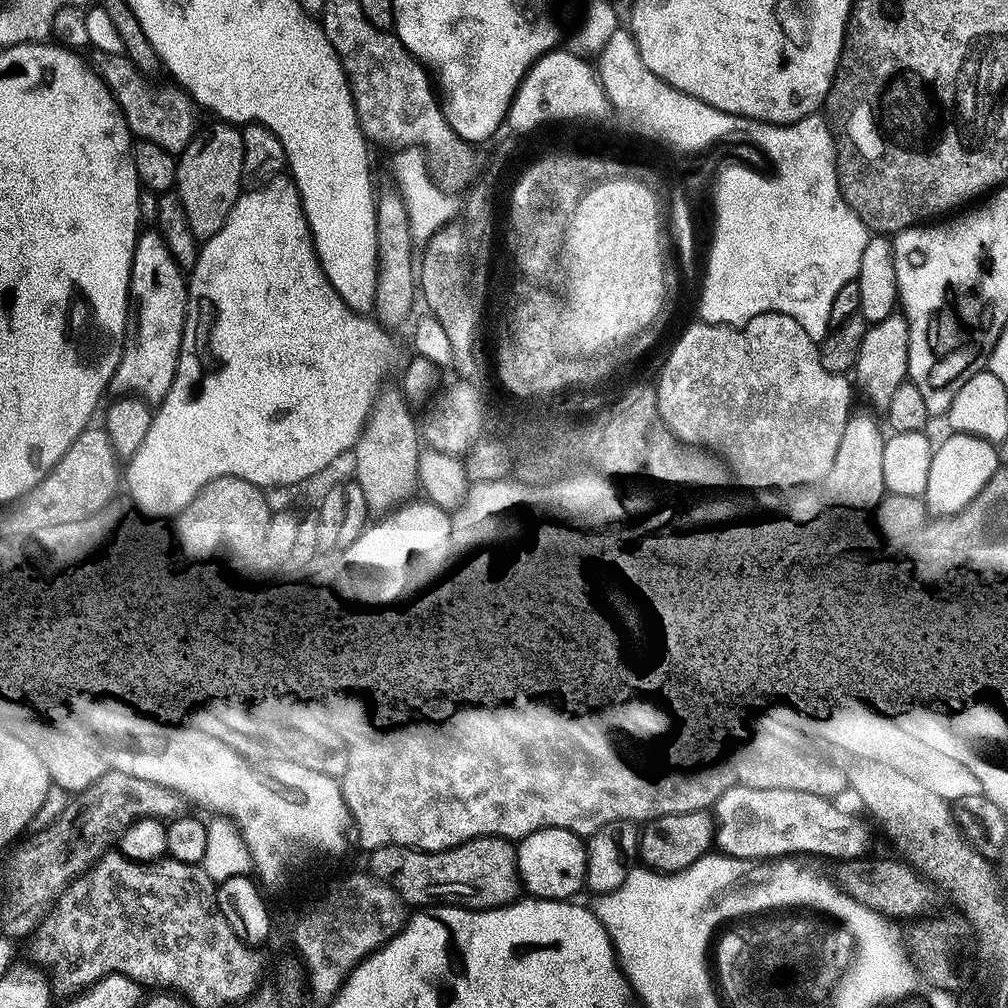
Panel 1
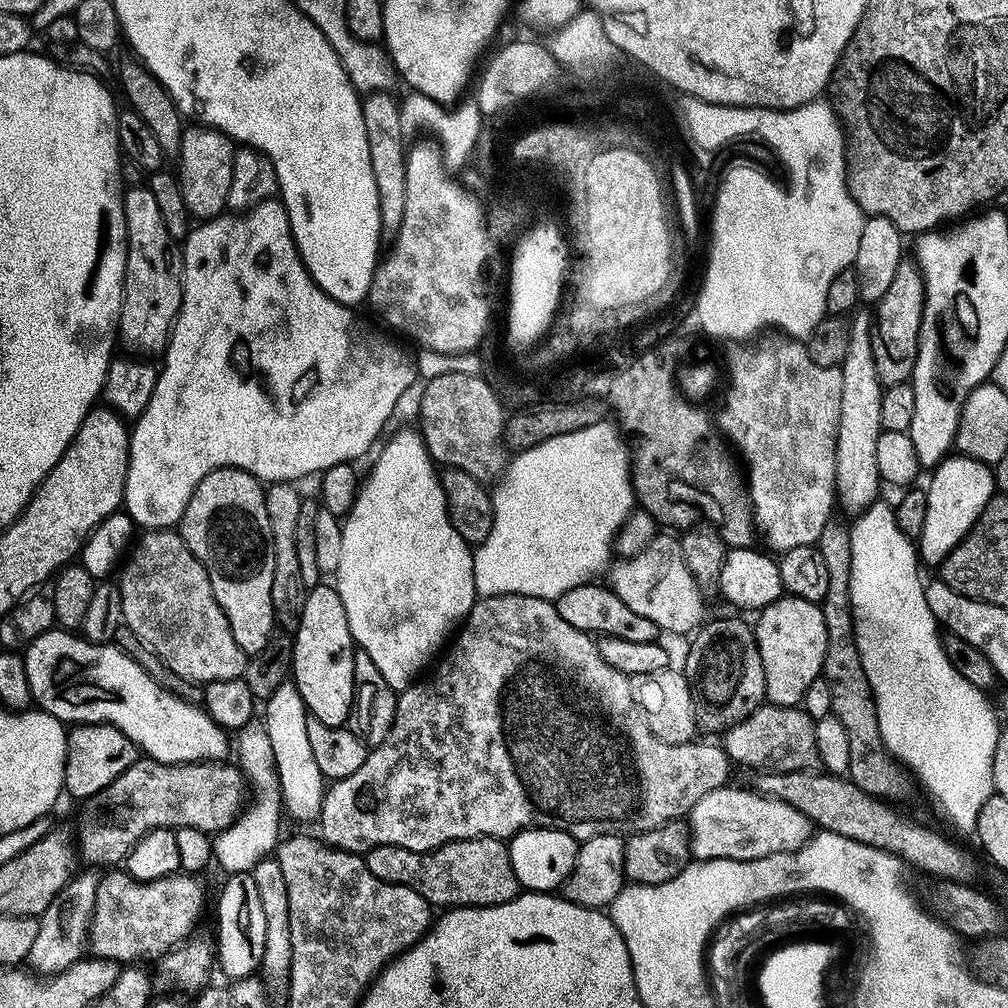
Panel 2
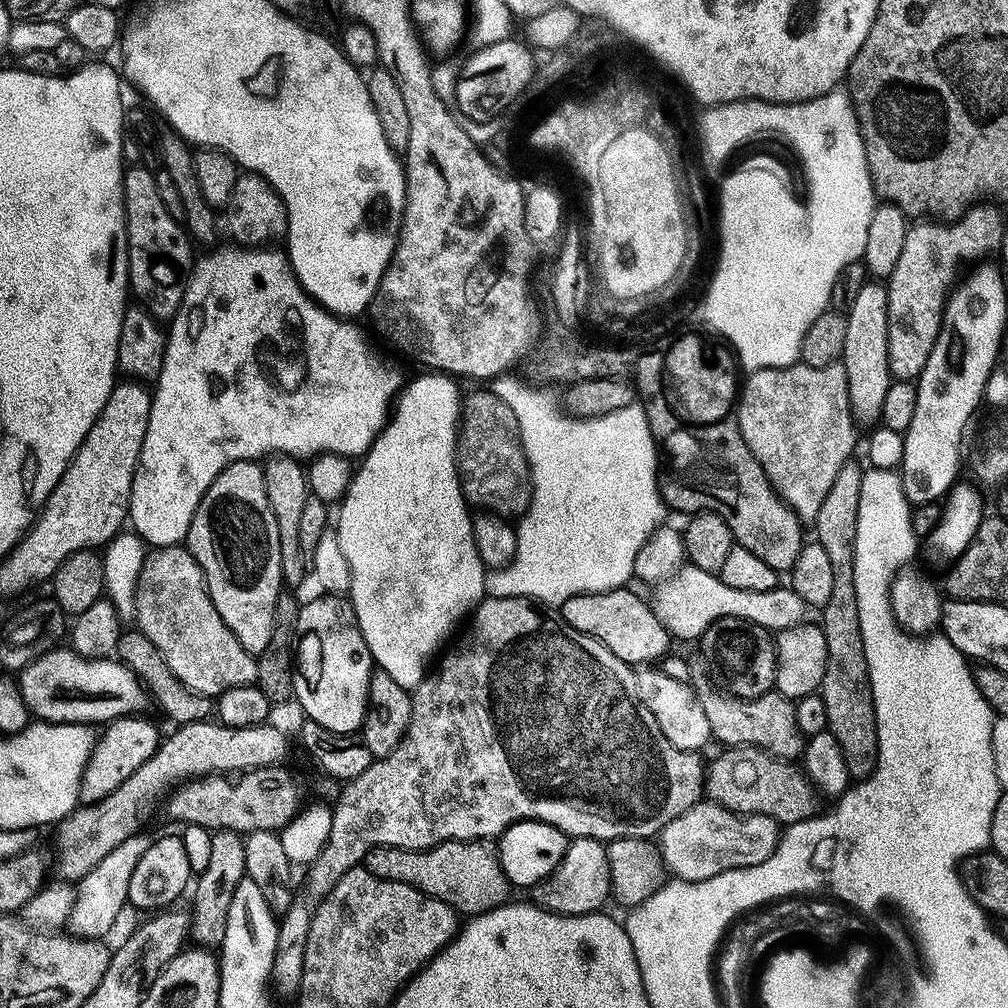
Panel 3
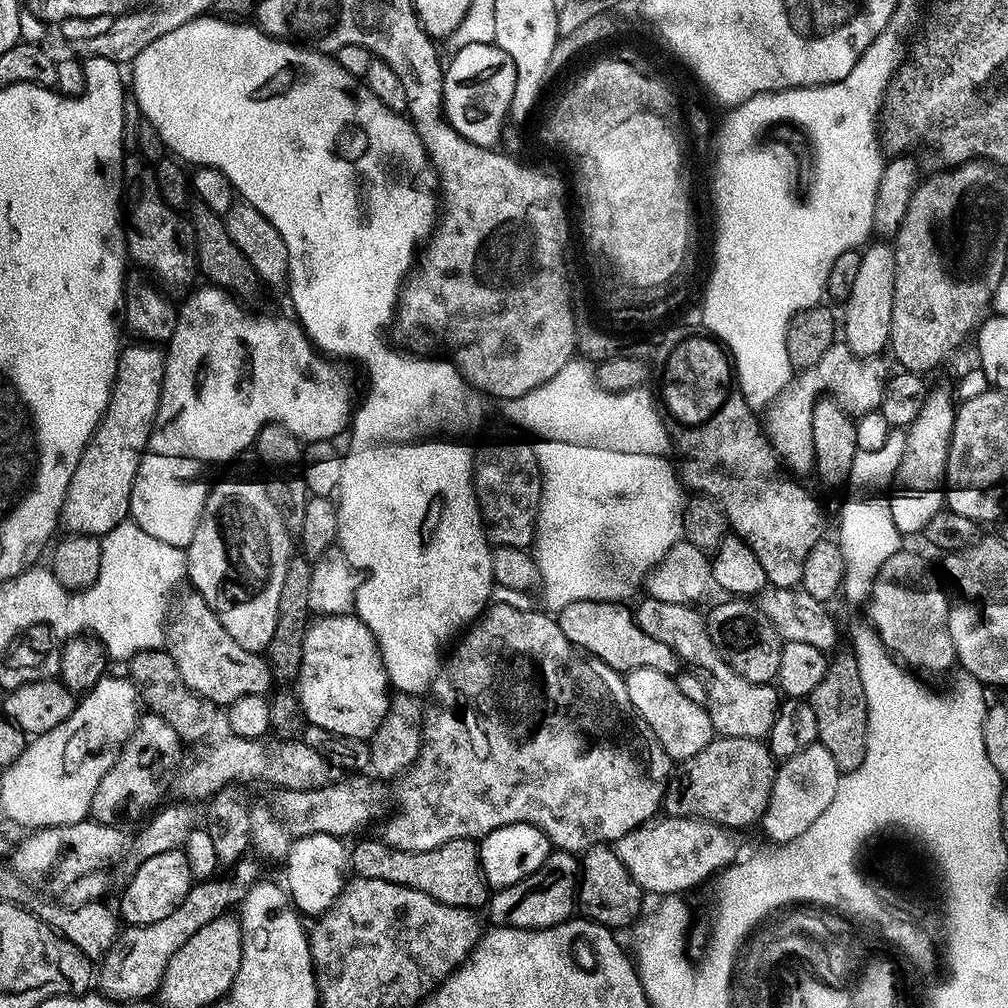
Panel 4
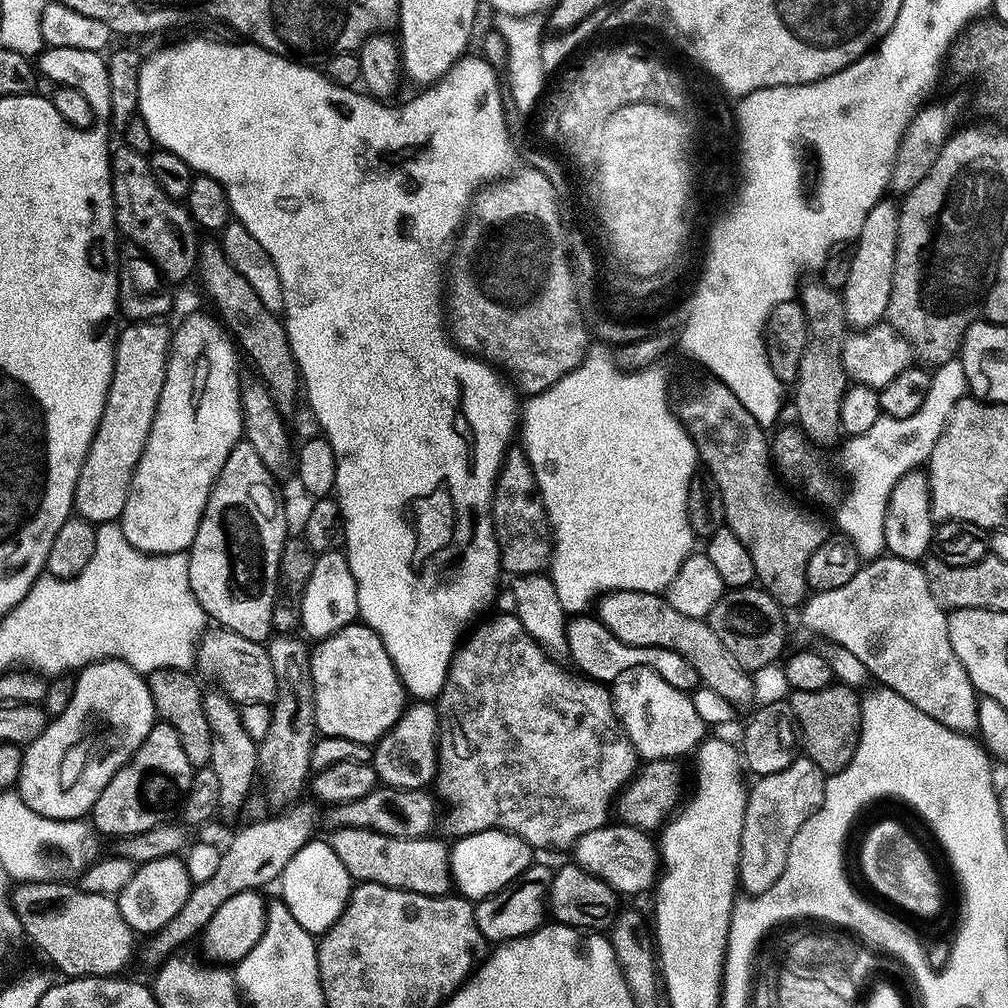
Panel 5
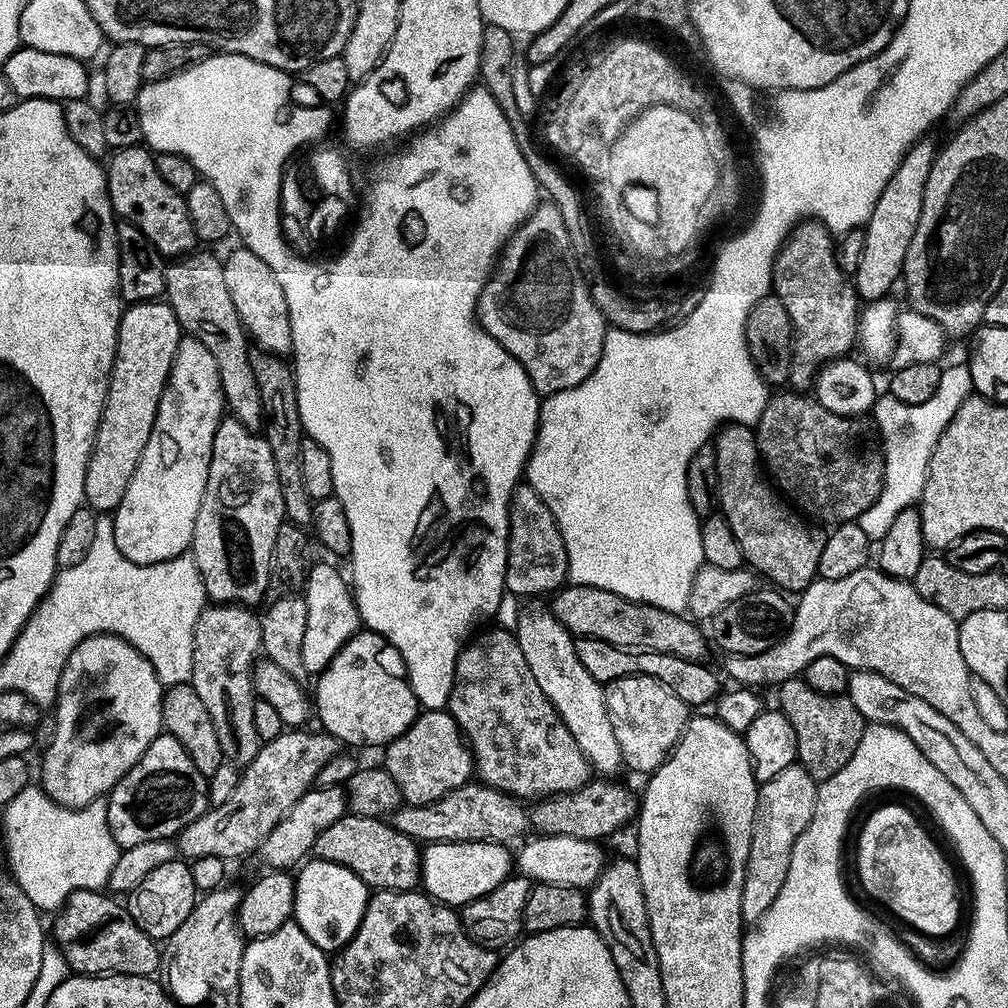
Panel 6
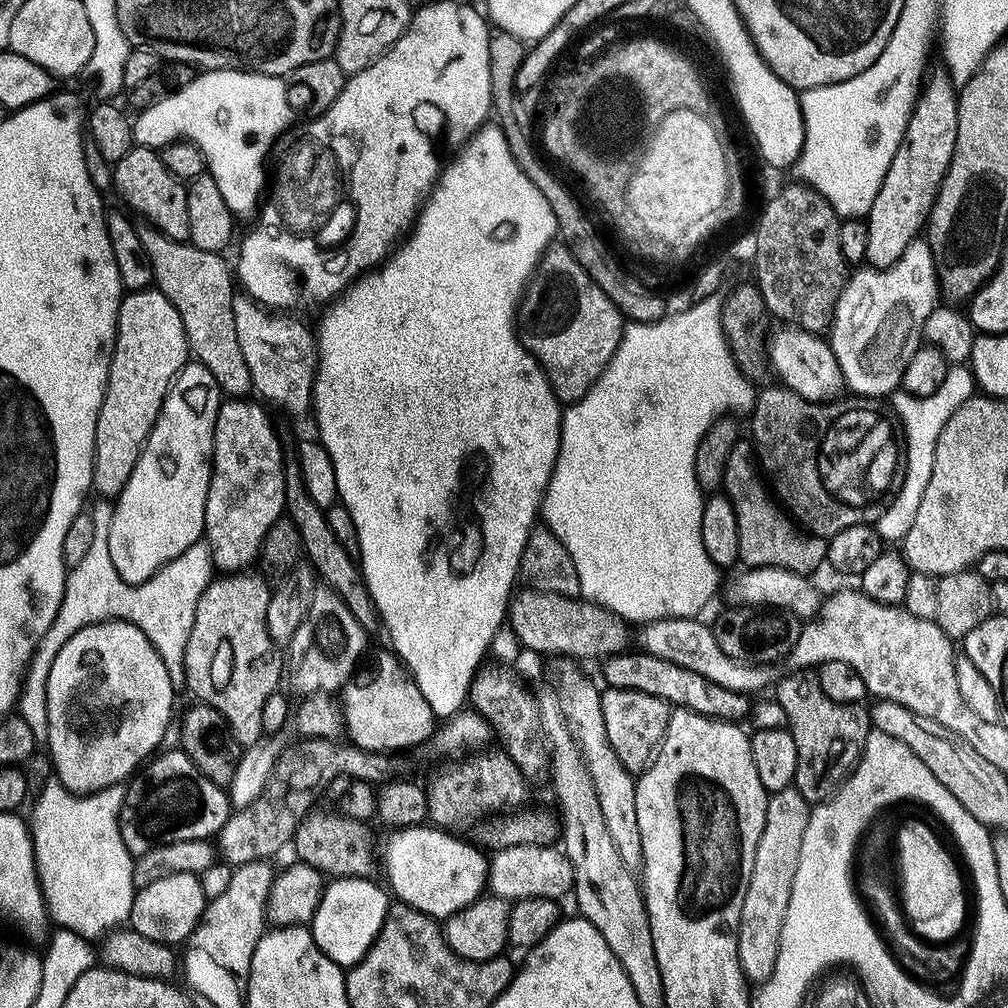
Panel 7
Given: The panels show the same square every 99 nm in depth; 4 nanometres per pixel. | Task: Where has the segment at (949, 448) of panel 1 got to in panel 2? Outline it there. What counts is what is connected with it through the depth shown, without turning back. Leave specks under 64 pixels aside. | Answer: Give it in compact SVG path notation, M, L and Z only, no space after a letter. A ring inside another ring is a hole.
M952 454L931 469L932 481L926 484L928 505L926 518L918 537L918 556L925 565L939 566L962 542L962 538L974 526L978 514L997 495L993 469L974 457ZM928 563L928 564L927 564Z

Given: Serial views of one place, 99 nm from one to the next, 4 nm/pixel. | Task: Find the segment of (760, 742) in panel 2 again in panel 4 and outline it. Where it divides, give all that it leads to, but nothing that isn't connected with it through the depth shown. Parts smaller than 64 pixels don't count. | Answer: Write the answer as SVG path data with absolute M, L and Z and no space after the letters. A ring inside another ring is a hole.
M649 598L642 599L640 605L634 608L635 618L642 631L652 635L658 642L665 643L666 646L673 649L679 659L683 661L689 669L695 670L701 680L707 683L708 701L706 707L708 717L712 719L713 729L720 736L749 736L755 740L767 737L772 729L772 723L776 717L776 712L780 709L782 696L772 684L751 684L746 682L746 678L734 671L734 669L725 662L718 654L714 642L708 633L708 622L703 615L700 616L692 609L691 603L675 604L674 602L662 602Z

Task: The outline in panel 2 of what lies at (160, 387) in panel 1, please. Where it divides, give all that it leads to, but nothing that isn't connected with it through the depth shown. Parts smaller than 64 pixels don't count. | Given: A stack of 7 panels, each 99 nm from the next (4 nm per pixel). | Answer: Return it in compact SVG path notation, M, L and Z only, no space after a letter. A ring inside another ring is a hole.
M146 186L129 187L125 191L124 217L128 253L118 336L133 348L129 348L133 353L156 358L167 349L168 340L172 337L172 327L176 325L182 306L184 254L170 230L166 230L166 221L158 210L158 201Z

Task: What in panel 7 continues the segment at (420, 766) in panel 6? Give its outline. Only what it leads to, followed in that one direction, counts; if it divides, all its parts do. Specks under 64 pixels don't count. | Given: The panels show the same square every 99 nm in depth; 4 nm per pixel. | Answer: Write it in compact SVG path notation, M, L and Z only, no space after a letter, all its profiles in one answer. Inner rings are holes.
M495 748L483 749L477 753L471 753L464 759L457 761L452 768L436 775L431 782L427 783L427 814L428 820L435 826L445 830L456 830L458 826L473 823L472 818L477 819L489 814L498 814L507 810L514 810L521 807L527 800L528 794L527 779L518 766L508 756L507 752Z

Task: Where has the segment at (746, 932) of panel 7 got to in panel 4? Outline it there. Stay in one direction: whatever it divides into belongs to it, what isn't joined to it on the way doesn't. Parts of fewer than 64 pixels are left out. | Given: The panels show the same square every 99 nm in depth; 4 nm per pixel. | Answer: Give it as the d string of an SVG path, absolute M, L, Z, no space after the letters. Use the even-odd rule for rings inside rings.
M818 742L806 746L806 750L798 750L798 754L794 754L777 767L776 777L772 783L772 797L768 800L764 815L758 821L759 827L764 827L765 834L773 840L773 845L779 846L798 838L798 834L802 834L811 826L814 818L818 818L818 814L822 814L822 810L826 810L826 806L834 802L834 793L838 790L841 775L839 766L830 755L830 750L826 750L826 746Z

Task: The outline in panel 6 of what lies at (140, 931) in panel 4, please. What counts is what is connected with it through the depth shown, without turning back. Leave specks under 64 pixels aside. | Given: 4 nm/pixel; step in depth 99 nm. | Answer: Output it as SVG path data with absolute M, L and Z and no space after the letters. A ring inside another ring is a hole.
M313 786L301 800L274 826L262 845L264 860L272 870L292 870L312 852L314 842L334 822L338 822L349 811L348 794L340 786Z

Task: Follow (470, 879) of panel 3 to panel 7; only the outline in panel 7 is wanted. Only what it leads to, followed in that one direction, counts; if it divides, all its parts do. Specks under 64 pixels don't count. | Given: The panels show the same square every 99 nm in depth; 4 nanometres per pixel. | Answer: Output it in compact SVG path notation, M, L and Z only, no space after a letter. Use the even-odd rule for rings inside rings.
M313 810L300 821L296 828L296 835L292 837L290 844L296 847L295 859L306 866L314 866L325 878L335 877L371 877L372 872L372 836L368 833L369 825L362 820L352 820L349 816L333 814L327 816L324 812Z

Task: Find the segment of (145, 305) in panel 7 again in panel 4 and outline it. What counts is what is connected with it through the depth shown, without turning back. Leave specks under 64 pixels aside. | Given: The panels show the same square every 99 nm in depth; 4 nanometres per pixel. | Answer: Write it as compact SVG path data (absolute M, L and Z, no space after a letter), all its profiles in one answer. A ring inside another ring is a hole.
M132 342L129 348L128 345L121 347L116 363L116 381L112 384L108 405L84 448L82 458L78 458L78 466L70 478L70 486L60 510L59 523L68 527L69 533L102 538L107 532L114 530L114 526L129 519L134 478L138 474L140 460L148 450L148 439L152 433L152 425L156 422L160 383L164 380L164 357L165 353L155 344Z

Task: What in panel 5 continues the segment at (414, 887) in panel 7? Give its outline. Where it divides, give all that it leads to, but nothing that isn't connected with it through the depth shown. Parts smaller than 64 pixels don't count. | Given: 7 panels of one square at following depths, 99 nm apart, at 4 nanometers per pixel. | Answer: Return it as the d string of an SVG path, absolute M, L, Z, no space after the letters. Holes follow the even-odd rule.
M491 828L461 836L451 845L452 879L455 891L472 902L495 896L512 881L518 879L534 863L534 850L522 838L501 828Z

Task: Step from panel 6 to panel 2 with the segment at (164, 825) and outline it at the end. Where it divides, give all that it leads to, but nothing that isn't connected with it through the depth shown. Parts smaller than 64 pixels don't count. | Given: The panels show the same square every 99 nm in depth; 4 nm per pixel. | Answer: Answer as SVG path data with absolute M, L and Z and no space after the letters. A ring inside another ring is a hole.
M77 724L68 732L68 753L66 754L66 766L64 767L64 792L67 795L77 796L78 799L87 801L89 798L96 798L103 793L106 786L110 786L110 782L114 782L114 778L118 778L118 774L122 774L122 770L126 770L133 762L138 759L138 749L136 743L130 738L126 738L126 734L122 734L122 730L118 730L113 724Z

